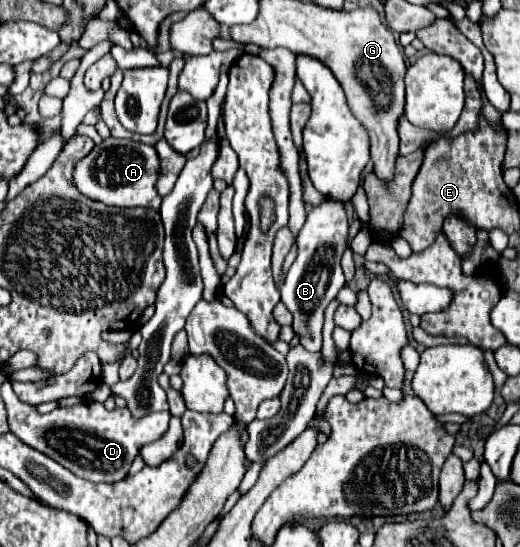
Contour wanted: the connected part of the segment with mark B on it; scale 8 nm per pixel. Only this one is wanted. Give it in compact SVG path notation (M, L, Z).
M326 200L324 204L312 208L308 212L306 224L298 234L298 256L288 270L284 284L280 286L282 302L294 314L294 334L300 336L300 344L310 352L320 352L324 310L346 282L340 266L340 256L348 246L346 242L348 218L344 212L344 204L338 200Z

